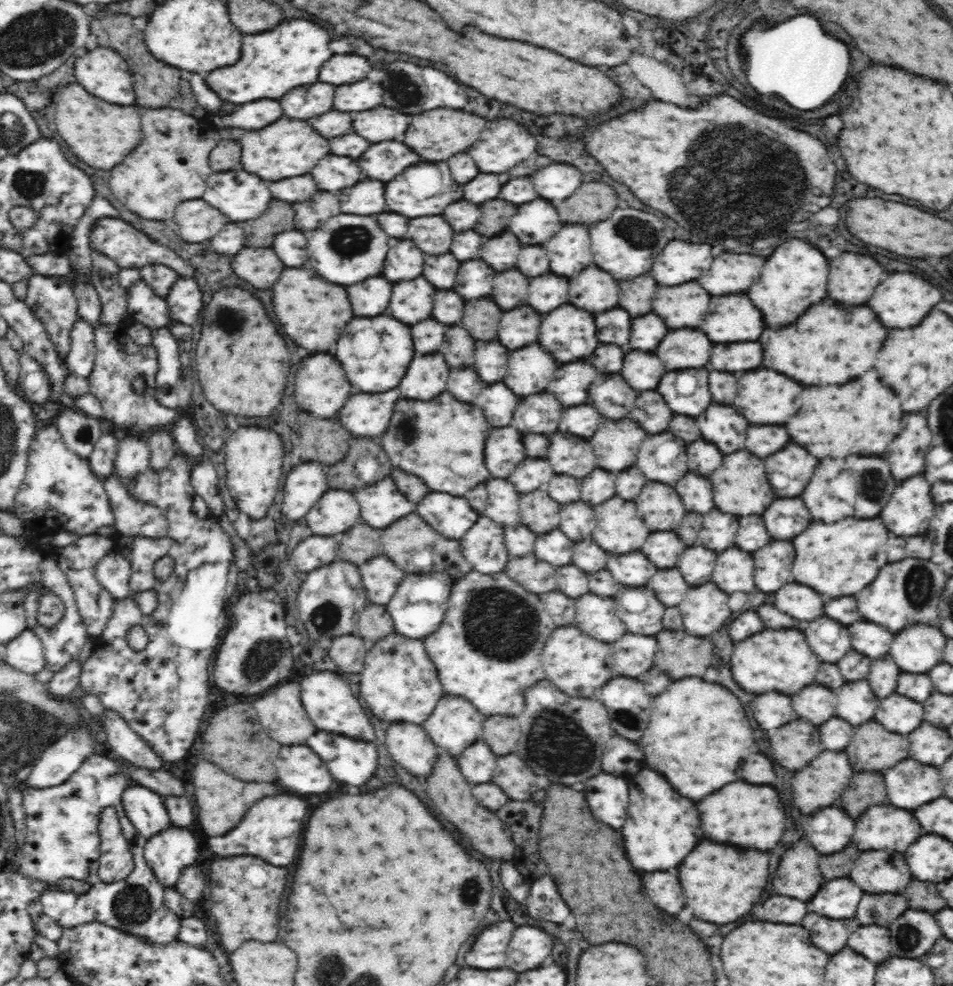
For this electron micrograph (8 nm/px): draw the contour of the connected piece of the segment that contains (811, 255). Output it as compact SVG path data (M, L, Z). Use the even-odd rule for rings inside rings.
M792 238L778 246L774 254L766 260L760 280L746 290L746 296L762 312L766 326L778 328L784 324L792 324L812 304L826 298L828 294L826 280L828 280L828 260L824 258L824 254L814 246Z

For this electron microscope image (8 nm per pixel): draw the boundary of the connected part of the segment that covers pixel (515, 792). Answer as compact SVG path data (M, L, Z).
M514 754L500 756L494 770L492 782L497 784L512 800L528 800L538 789L544 787L542 776L538 776Z

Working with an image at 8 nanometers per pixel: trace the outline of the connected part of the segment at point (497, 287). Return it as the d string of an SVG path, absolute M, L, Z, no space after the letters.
M506 270L494 276L492 300L502 308L510 310L524 304L528 298L528 278L518 270Z

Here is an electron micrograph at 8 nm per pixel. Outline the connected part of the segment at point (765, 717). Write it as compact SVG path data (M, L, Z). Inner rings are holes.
M768 692L752 700L752 716L764 730L784 726L790 720L796 720L796 712L790 706L790 698L778 692Z

